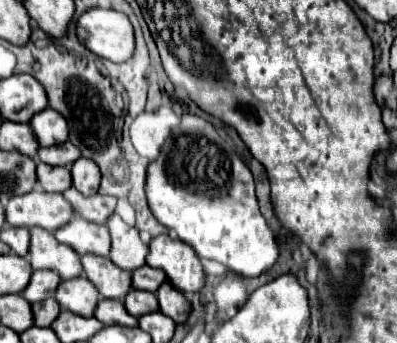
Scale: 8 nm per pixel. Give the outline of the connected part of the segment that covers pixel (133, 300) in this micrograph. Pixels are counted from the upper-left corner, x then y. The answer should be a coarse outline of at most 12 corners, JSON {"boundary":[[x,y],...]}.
{"boundary":[[130,290],[126,310],[140,318],[158,312],[152,292]]}

